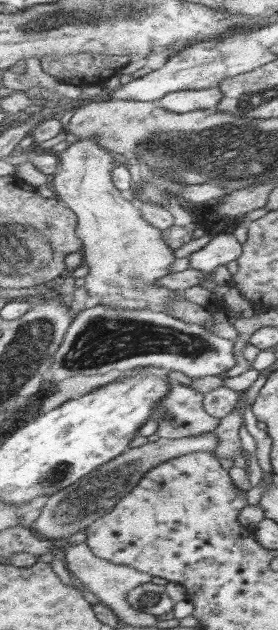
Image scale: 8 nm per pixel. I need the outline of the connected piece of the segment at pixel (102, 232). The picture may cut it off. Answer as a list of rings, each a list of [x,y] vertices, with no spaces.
[[[97,138],[74,139],[74,144],[62,154],[61,170],[54,180],[55,191],[73,211],[77,212],[80,222],[78,234],[85,242],[86,264],[90,268],[85,277],[85,286],[89,297],[98,297],[99,304],[119,309],[151,309],[157,313],[171,314],[177,307],[179,299],[187,298],[187,291],[167,290],[159,286],[159,281],[172,271],[174,263],[179,259],[164,238],[164,231],[151,225],[144,217],[141,204],[133,202],[114,182],[115,157],[105,144]]]

